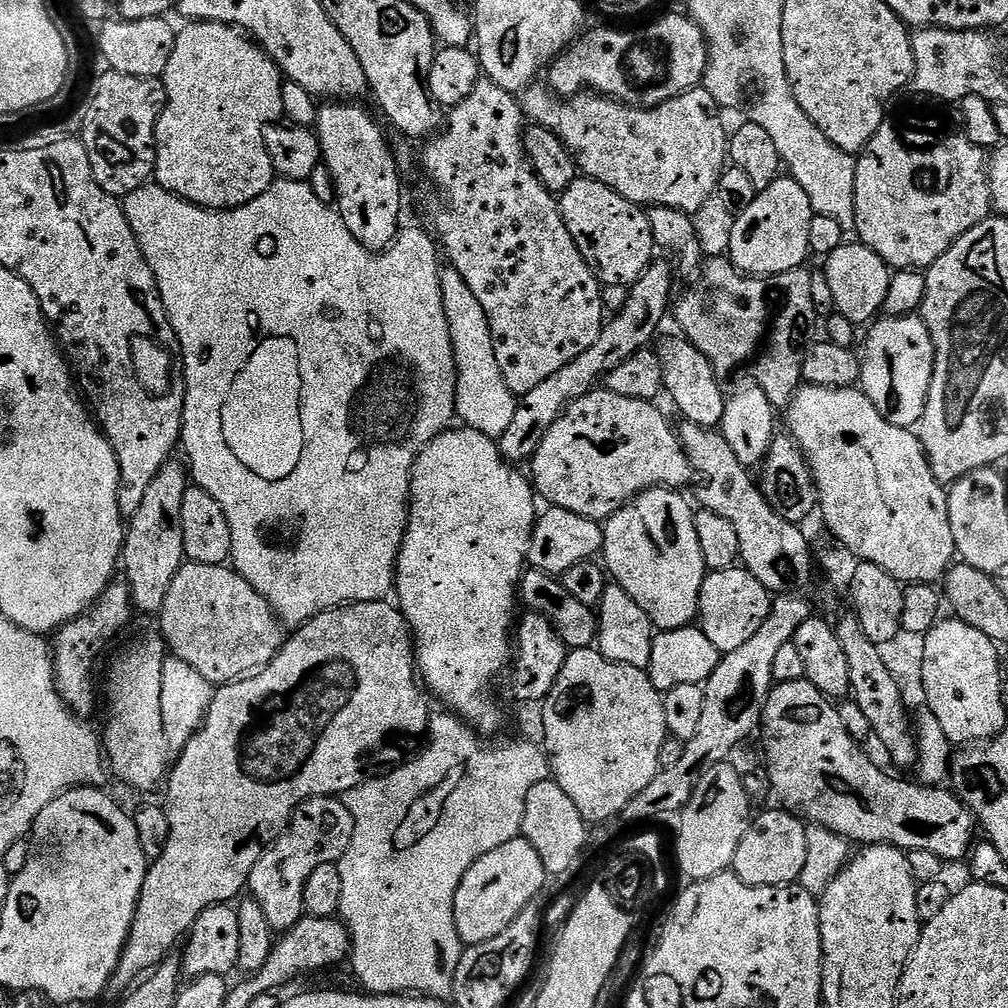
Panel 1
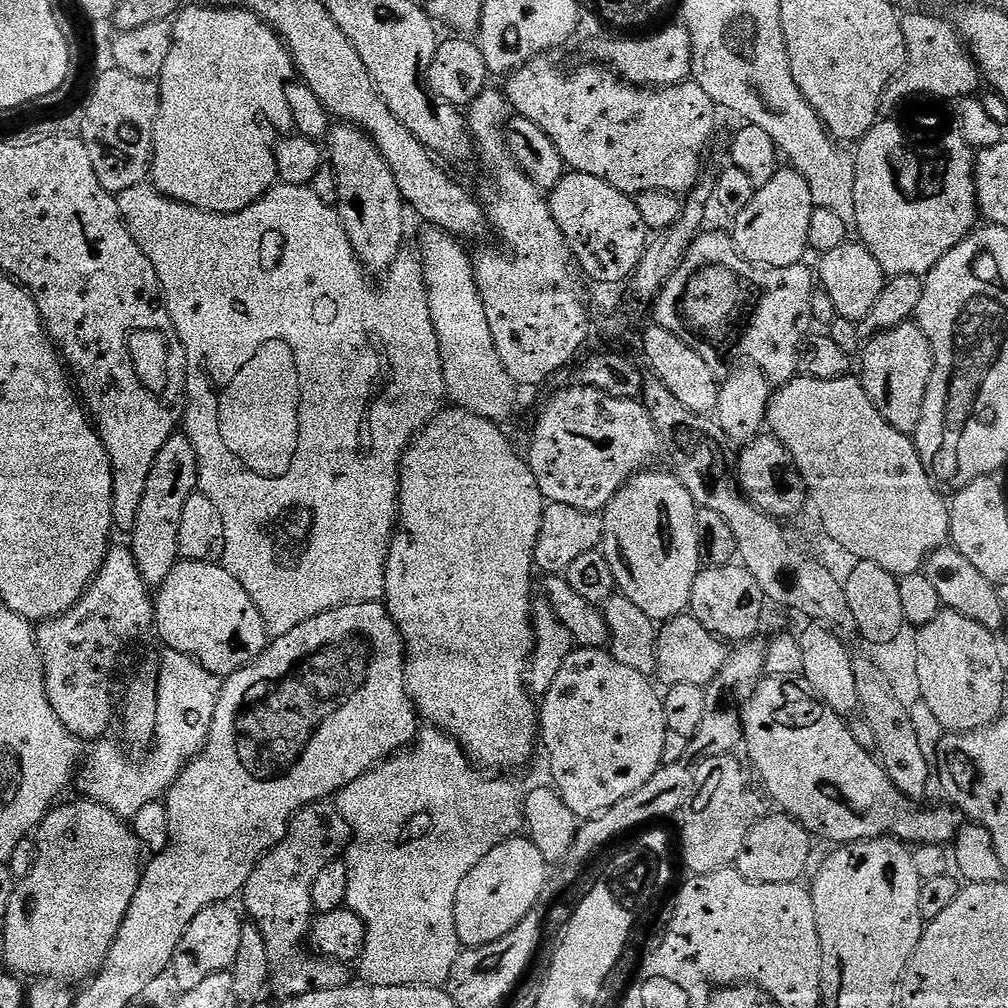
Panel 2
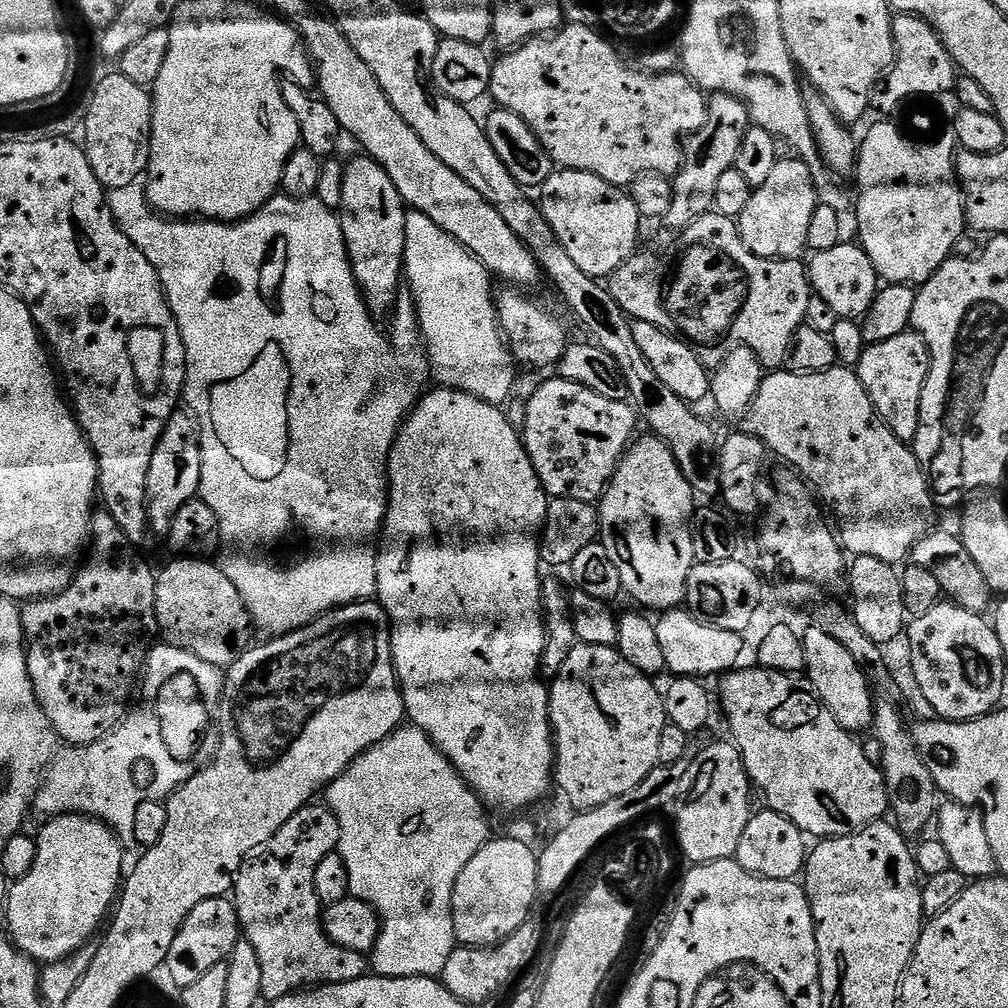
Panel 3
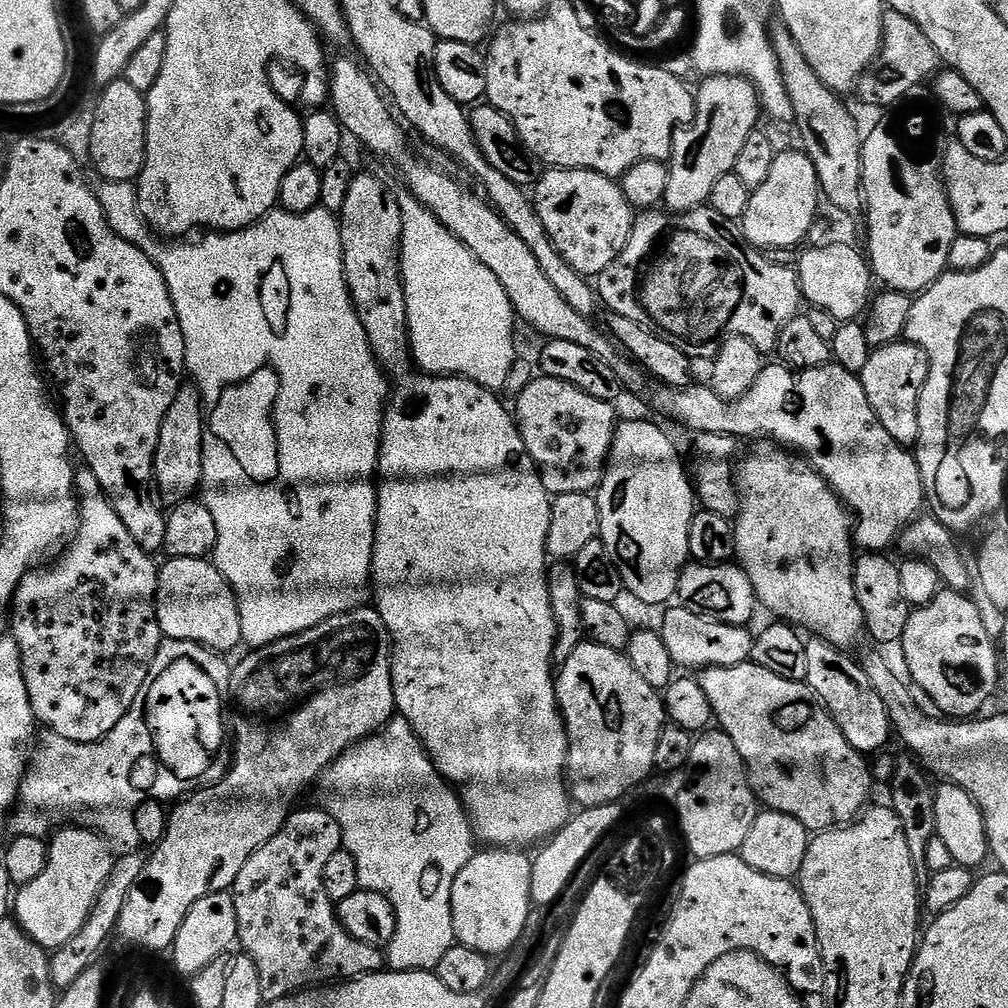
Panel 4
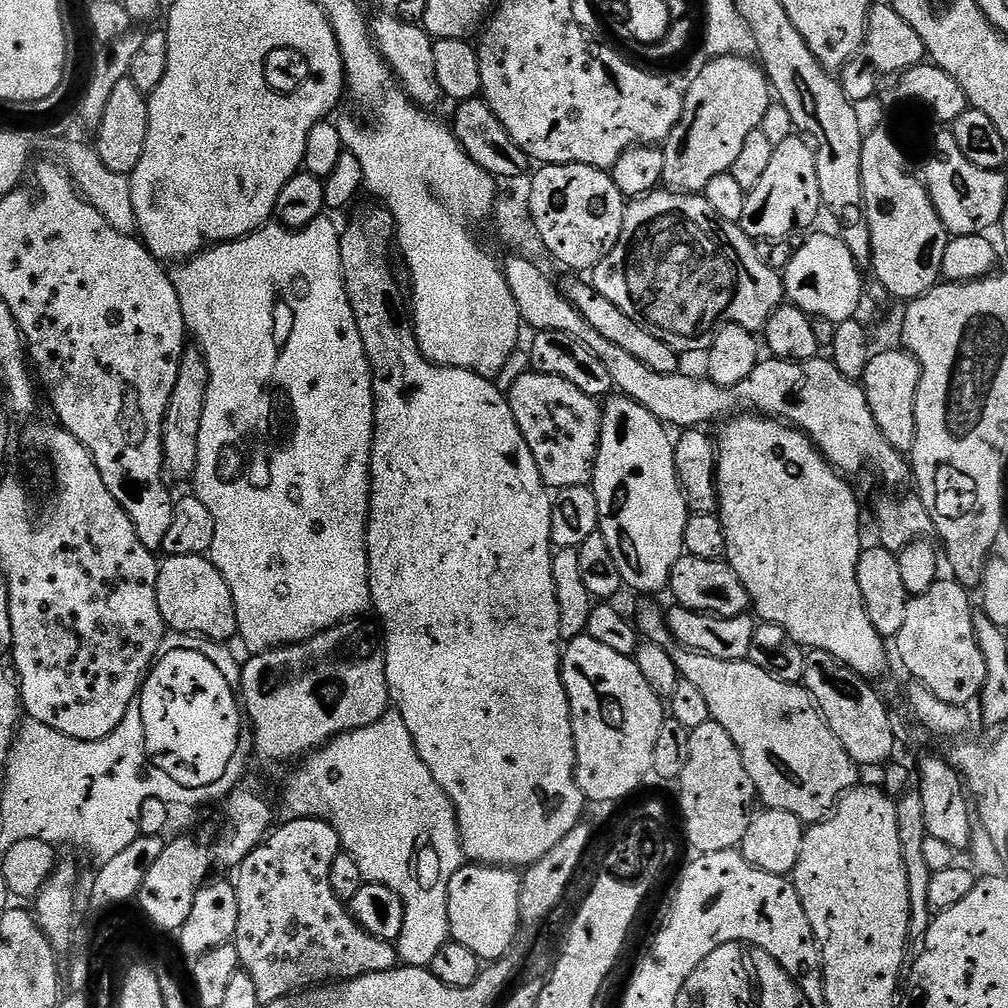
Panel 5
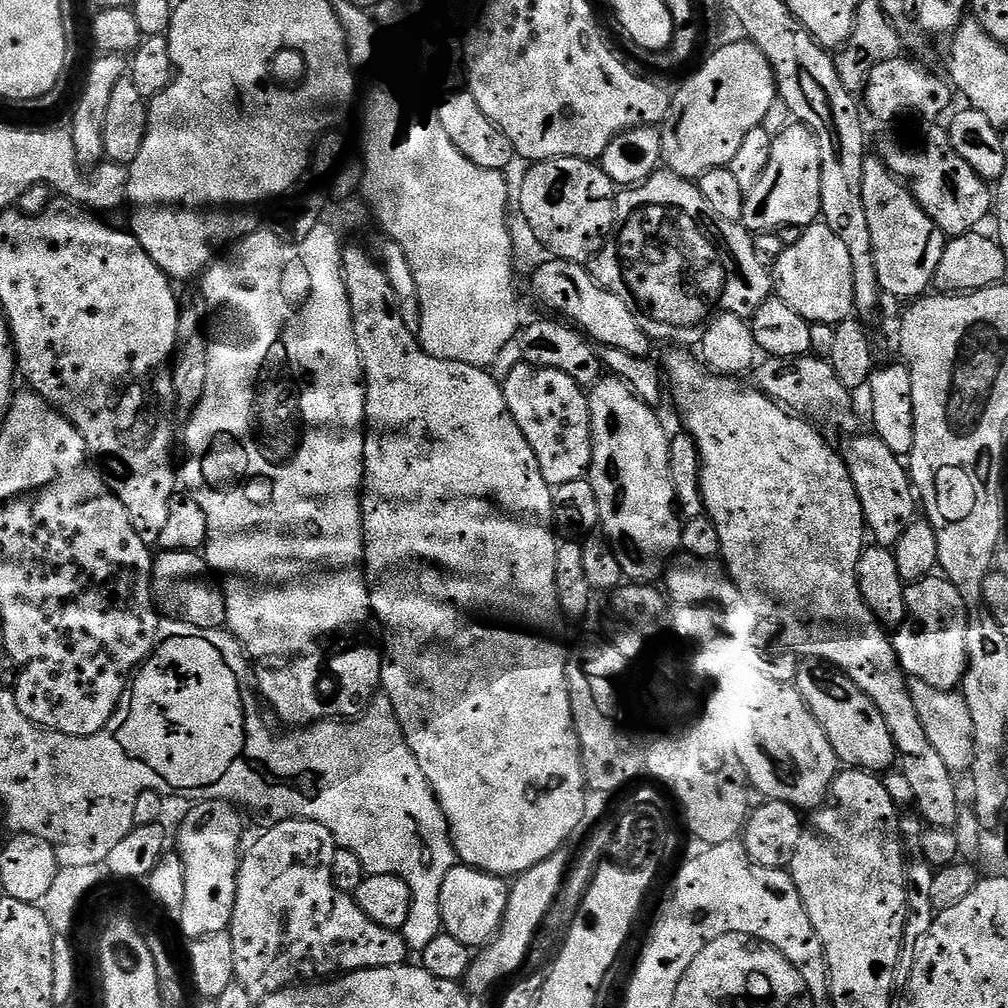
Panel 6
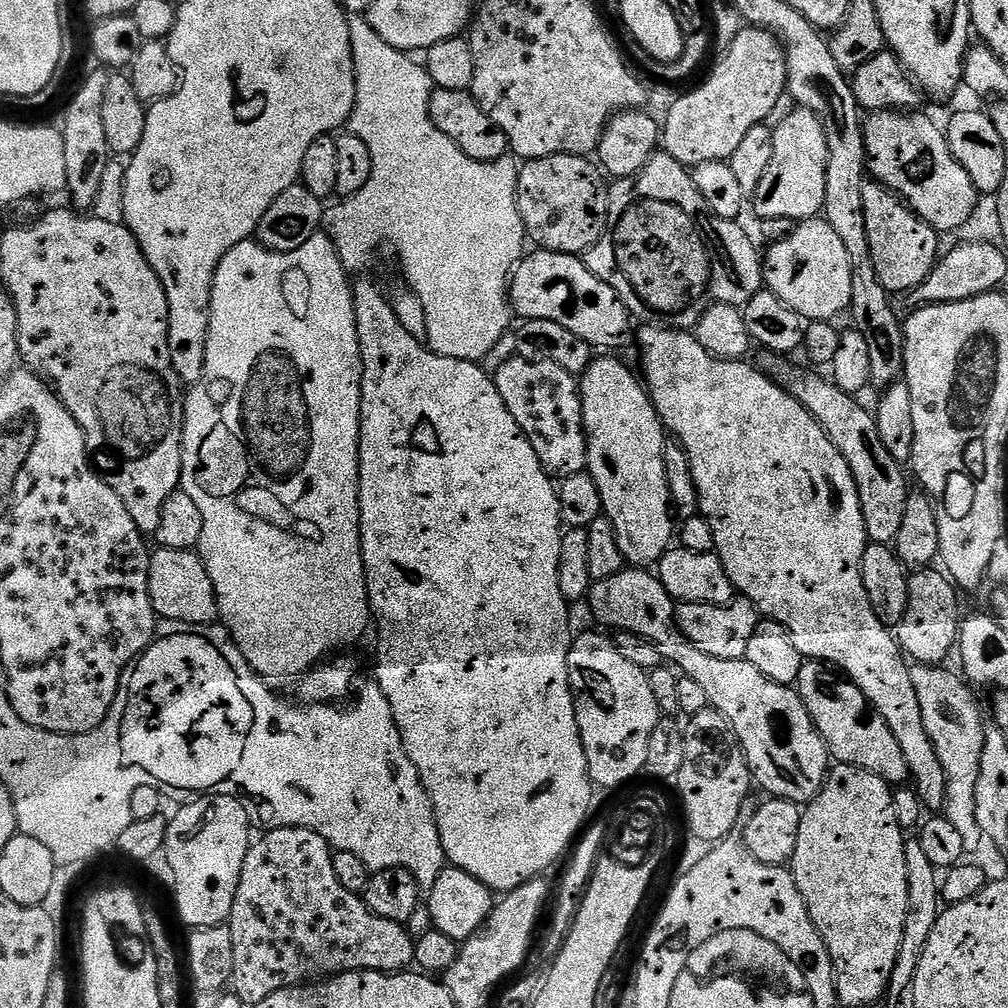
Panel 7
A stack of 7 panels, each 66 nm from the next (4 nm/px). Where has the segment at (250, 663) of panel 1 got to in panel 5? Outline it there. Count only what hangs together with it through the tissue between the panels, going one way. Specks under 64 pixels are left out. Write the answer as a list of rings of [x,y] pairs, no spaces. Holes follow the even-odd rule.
[[[169,556],[159,565],[159,569],[156,579],[158,610],[165,625],[173,633],[203,636],[217,642],[228,642],[231,636],[237,635],[236,607],[230,594],[230,586],[226,586],[226,578],[222,578],[220,571],[212,565],[211,559],[204,556]]]

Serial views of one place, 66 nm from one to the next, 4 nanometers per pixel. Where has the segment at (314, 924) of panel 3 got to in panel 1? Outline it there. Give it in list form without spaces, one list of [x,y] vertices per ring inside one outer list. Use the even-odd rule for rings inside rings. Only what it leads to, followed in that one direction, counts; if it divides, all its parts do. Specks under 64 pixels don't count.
[[[319,796],[300,803],[288,823],[288,829],[264,849],[262,858],[250,870],[247,891],[251,899],[262,906],[266,922],[270,922],[273,933],[283,934],[306,915],[304,895],[306,881],[318,866],[339,864],[350,850],[354,838],[354,818],[344,805],[343,799],[334,796]]]

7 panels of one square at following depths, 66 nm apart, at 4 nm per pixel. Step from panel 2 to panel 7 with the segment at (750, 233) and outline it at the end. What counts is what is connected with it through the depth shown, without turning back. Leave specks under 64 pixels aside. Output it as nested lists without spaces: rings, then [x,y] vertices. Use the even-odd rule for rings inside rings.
[[[795,110],[780,125],[775,125],[772,137],[774,138],[774,162],[770,162],[770,170],[766,170],[766,178],[762,178],[762,182],[758,186],[754,197],[756,203],[756,212],[764,220],[796,220],[792,222],[803,222],[819,217],[824,211],[824,199],[826,198],[826,166],[828,165],[828,143],[826,142],[826,134],[824,128],[820,124],[820,120],[812,112],[803,110]]]

